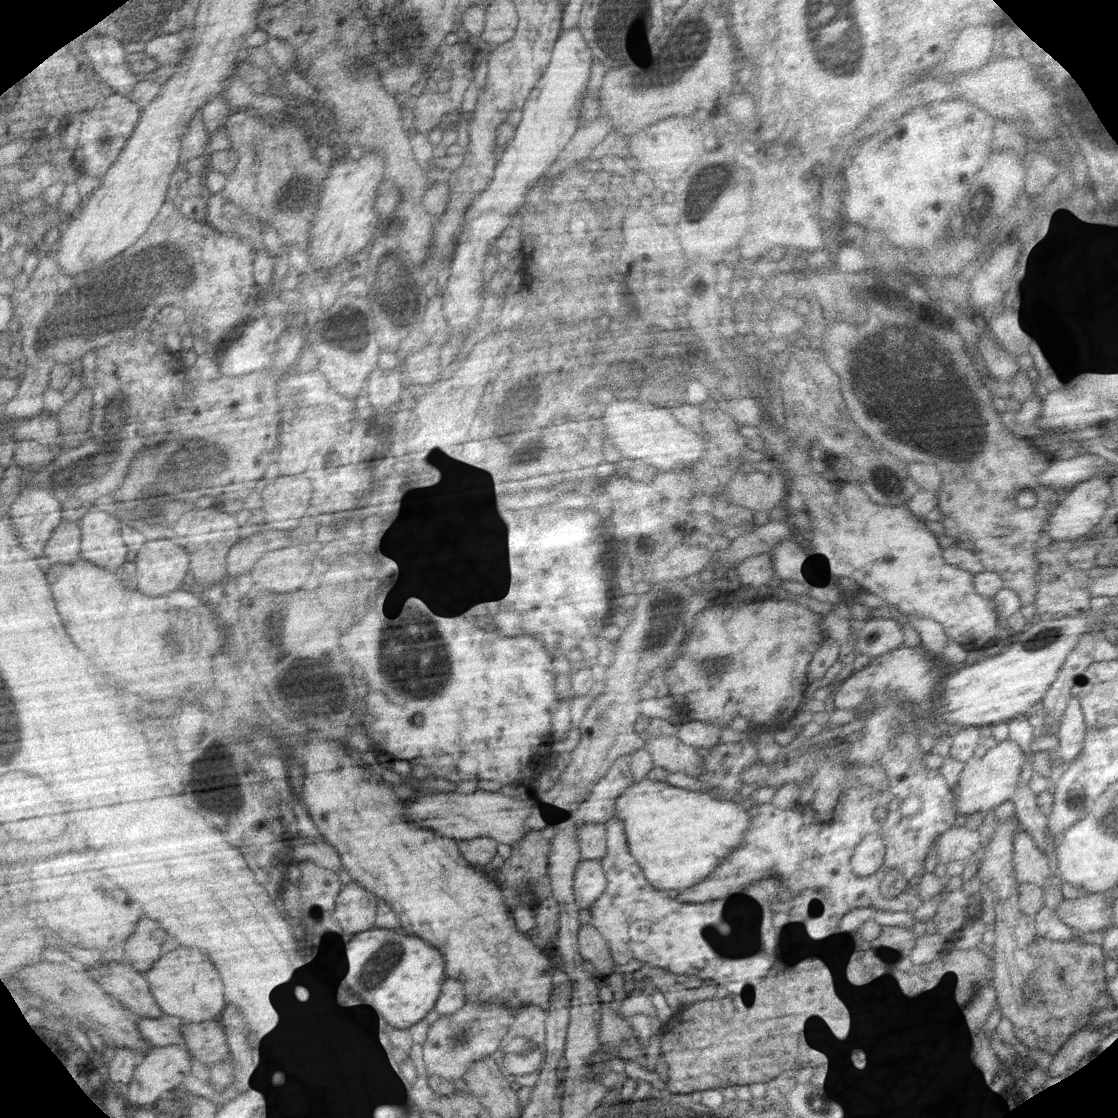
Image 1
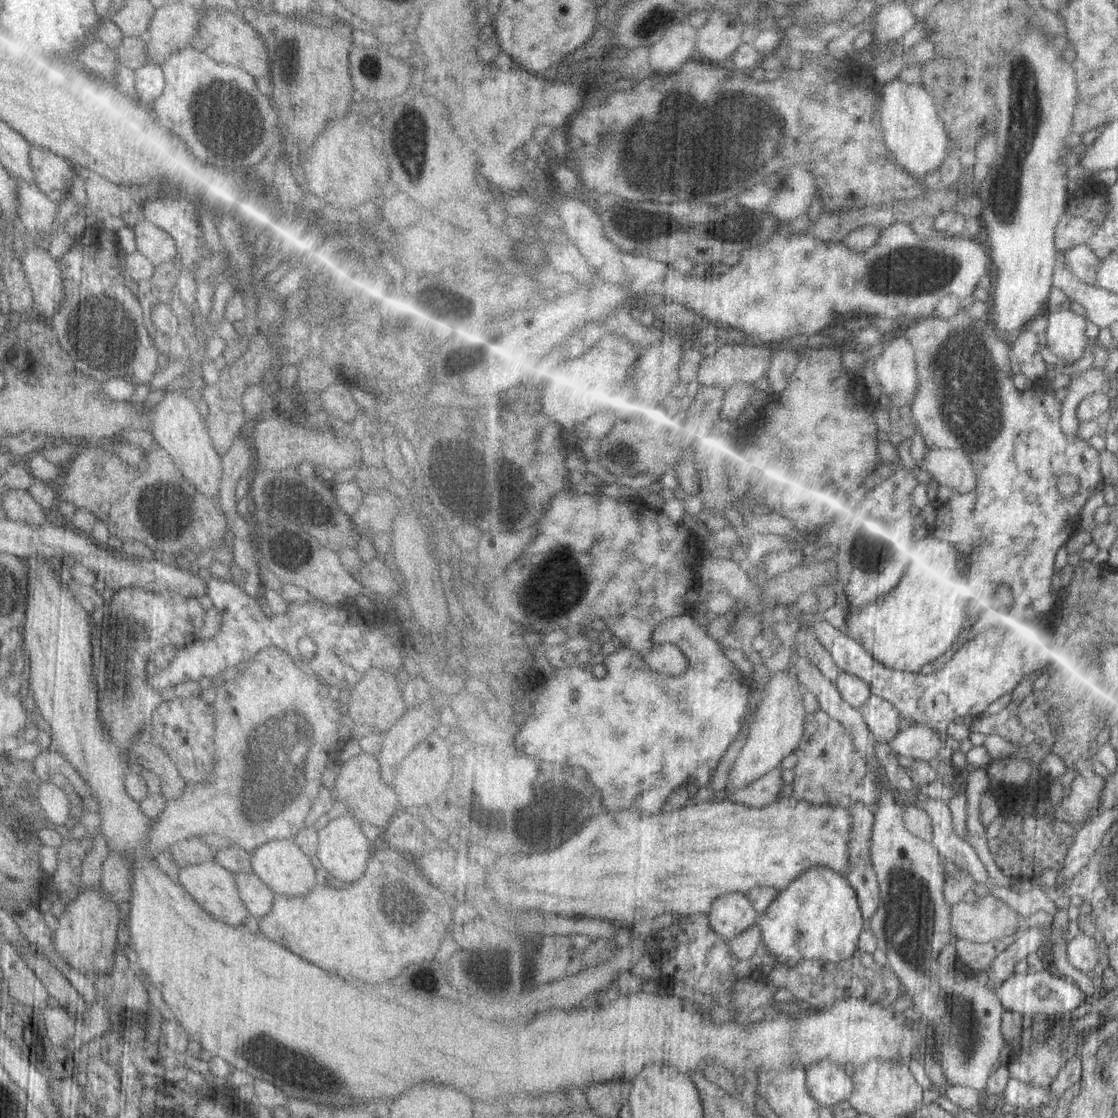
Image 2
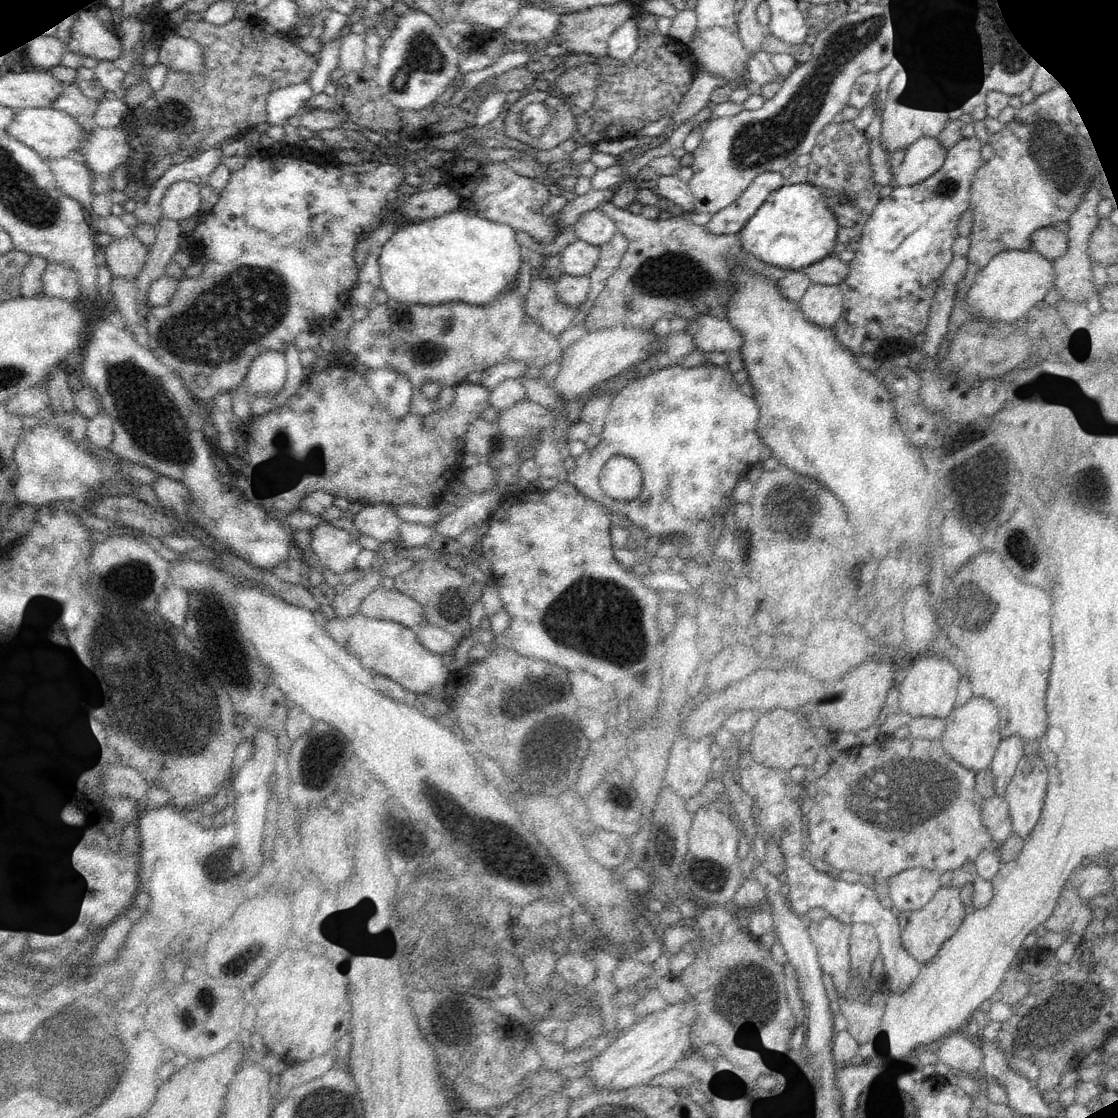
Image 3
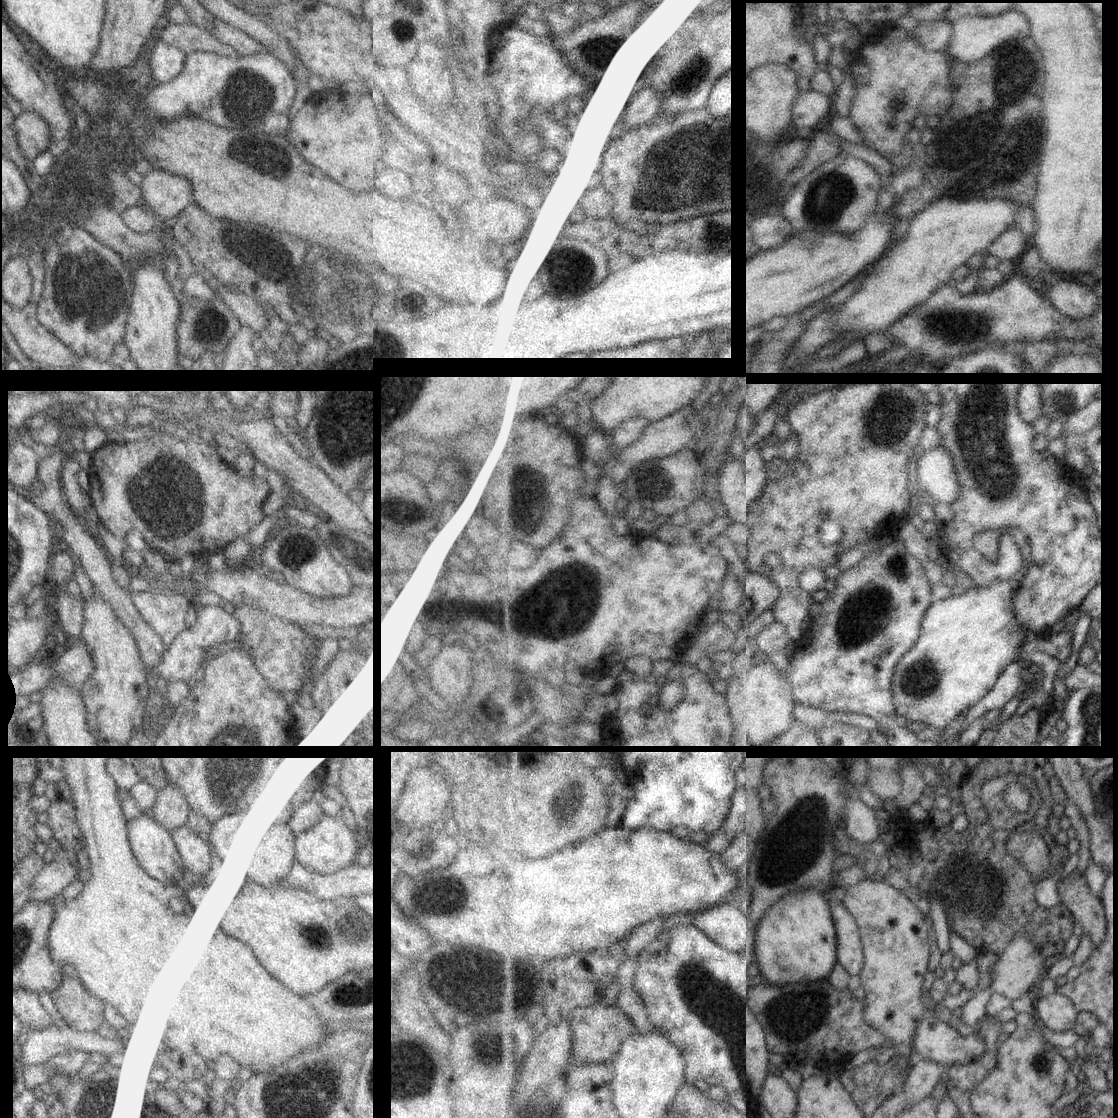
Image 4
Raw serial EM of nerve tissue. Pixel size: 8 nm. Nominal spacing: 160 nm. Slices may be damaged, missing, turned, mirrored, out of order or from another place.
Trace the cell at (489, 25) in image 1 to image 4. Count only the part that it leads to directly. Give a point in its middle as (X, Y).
(168, 194)

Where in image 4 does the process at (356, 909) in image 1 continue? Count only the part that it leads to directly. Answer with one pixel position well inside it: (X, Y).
(728, 926)

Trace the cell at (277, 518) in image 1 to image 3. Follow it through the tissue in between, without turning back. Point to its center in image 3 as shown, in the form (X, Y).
(780, 741)

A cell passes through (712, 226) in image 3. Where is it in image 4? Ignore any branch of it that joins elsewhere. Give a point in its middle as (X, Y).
(851, 954)

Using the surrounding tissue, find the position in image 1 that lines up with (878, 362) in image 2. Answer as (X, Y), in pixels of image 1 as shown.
(866, 644)

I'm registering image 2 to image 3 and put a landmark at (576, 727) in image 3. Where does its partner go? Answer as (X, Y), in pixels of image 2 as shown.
(470, 516)

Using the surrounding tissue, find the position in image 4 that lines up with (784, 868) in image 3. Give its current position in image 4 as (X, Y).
(252, 617)

